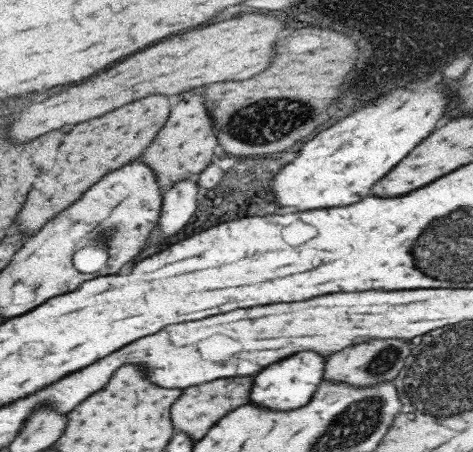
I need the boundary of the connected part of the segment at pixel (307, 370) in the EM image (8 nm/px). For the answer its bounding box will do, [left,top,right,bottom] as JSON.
[249,351,323,411]

